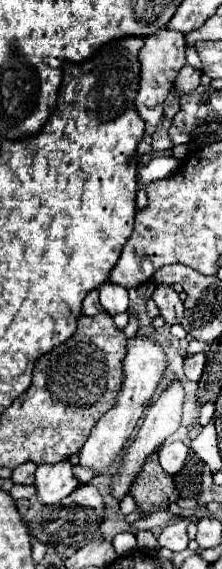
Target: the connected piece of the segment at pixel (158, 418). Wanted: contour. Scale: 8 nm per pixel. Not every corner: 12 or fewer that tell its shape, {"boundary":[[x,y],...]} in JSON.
{"boundary":[[173,379],[149,407],[113,477],[123,499],[151,455],[179,429],[183,385]]}

